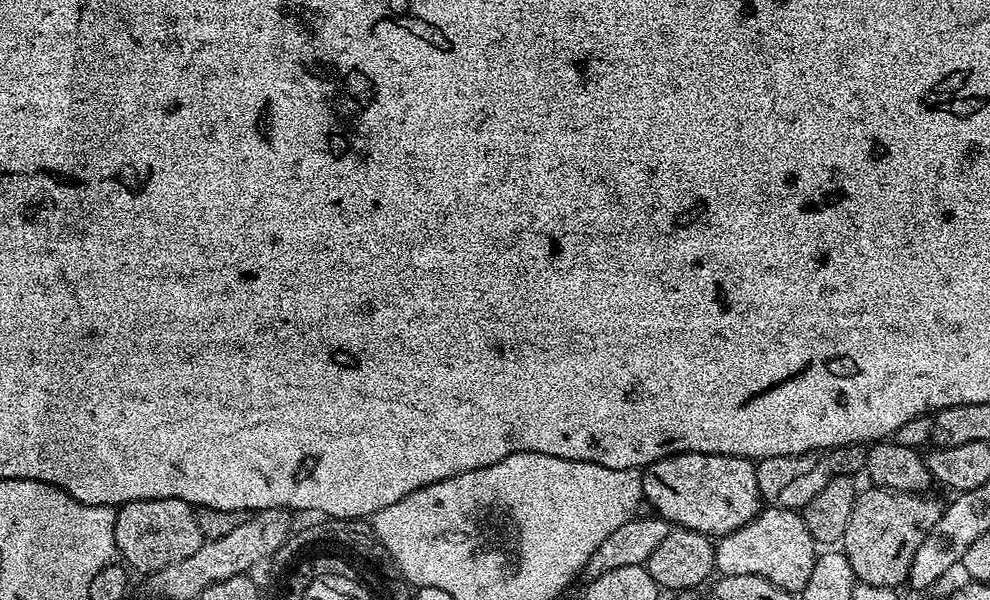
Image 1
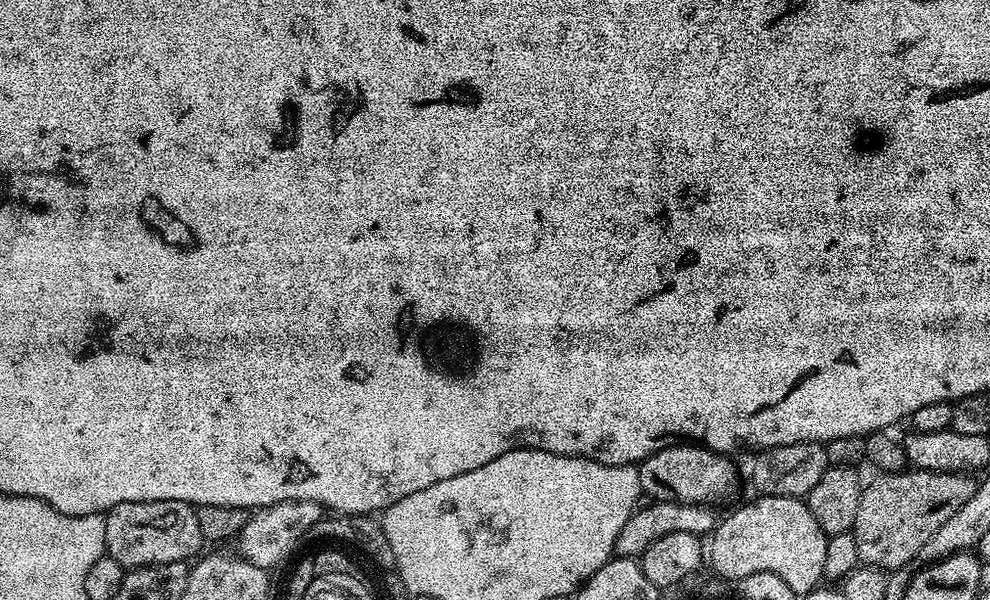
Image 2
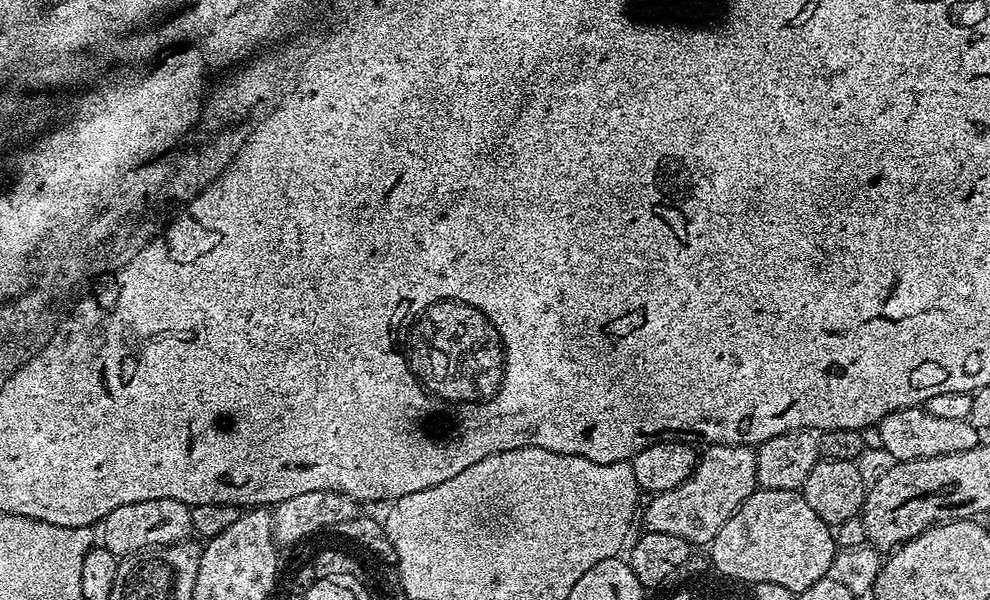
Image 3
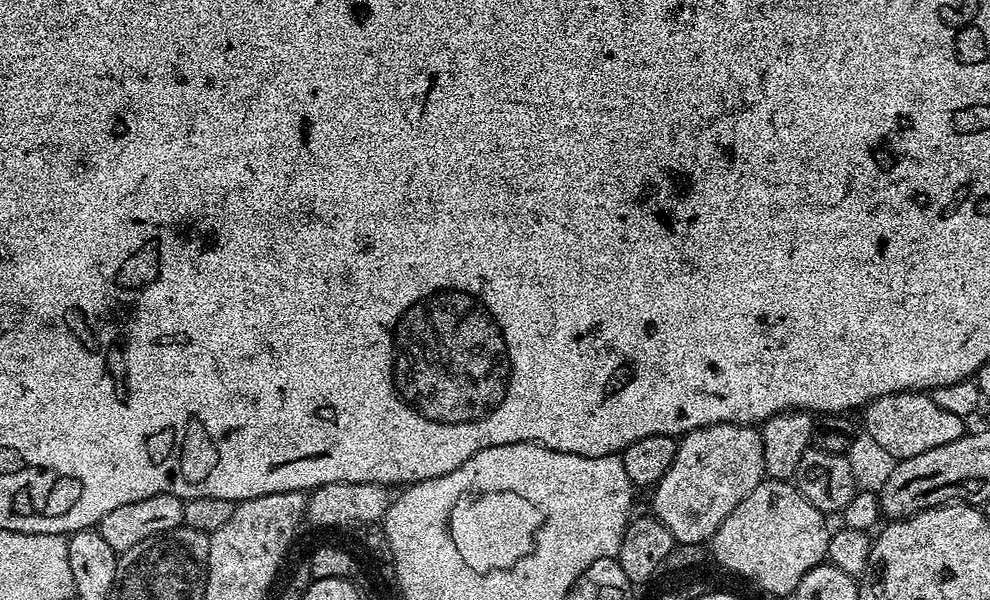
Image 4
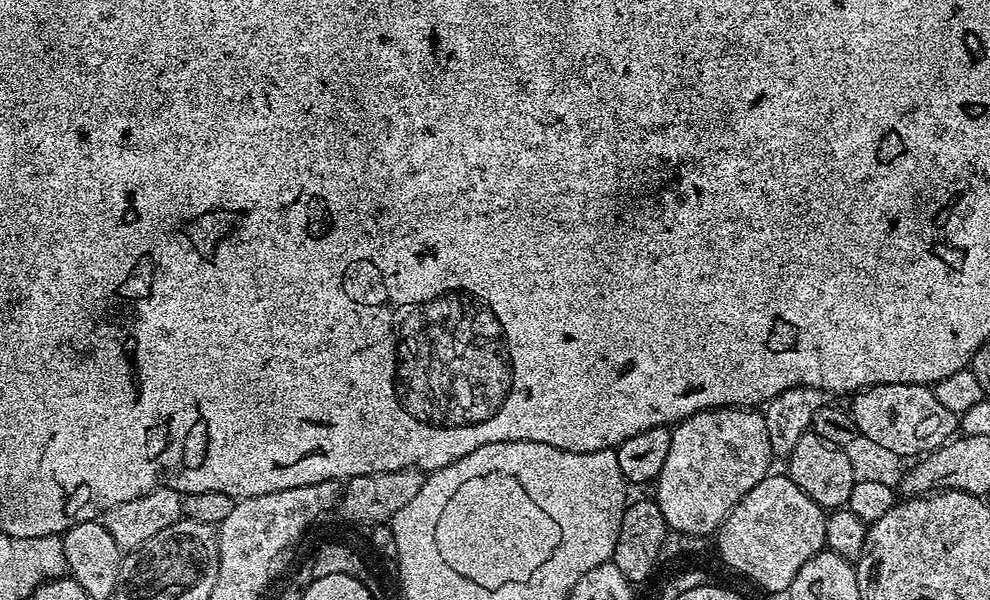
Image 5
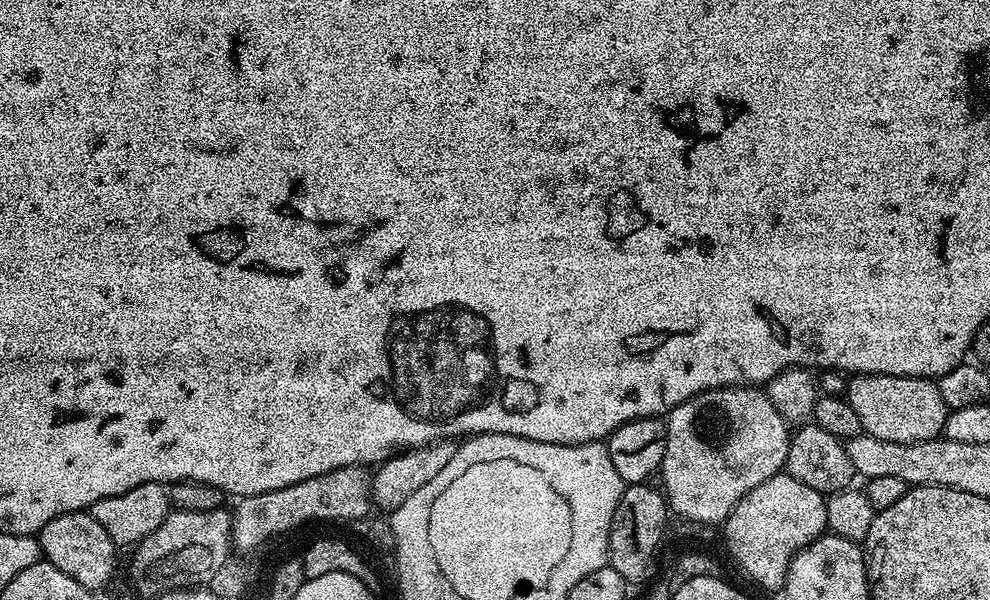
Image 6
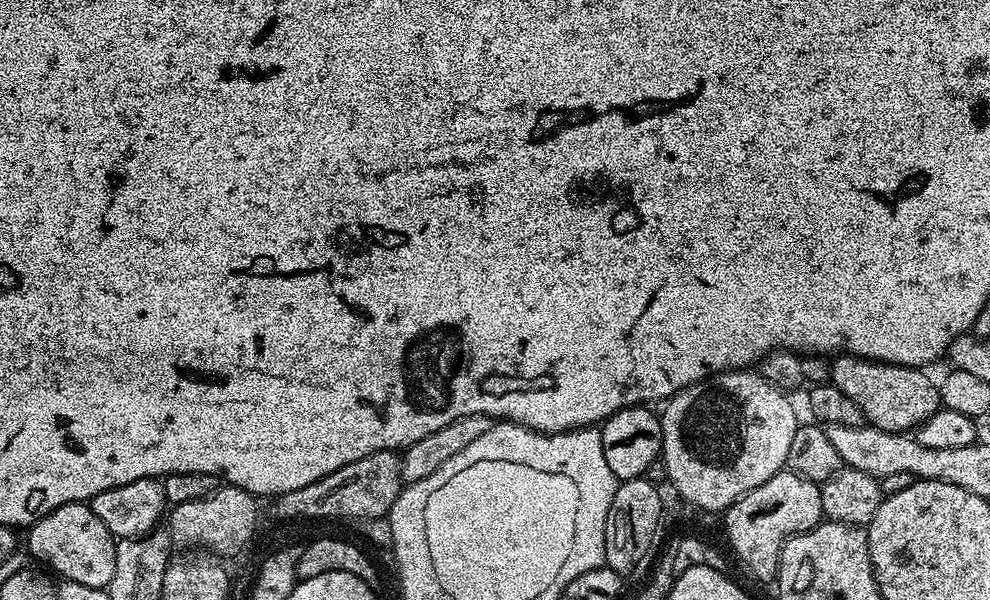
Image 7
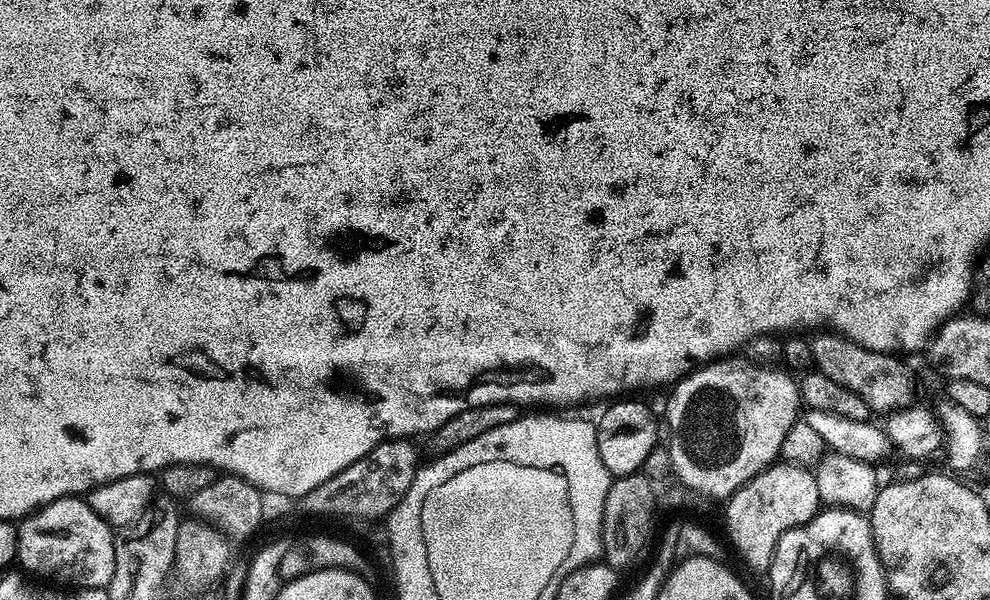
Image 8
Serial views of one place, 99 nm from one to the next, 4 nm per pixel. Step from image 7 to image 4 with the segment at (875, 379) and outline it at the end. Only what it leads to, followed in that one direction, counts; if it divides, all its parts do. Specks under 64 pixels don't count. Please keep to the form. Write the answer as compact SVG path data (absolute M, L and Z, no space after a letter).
M895 392L889 396L880 396L867 404L862 415L863 431L897 461L934 450L934 446L946 446L946 442L954 442L966 435L965 417L942 410L942 406L932 401L931 395L923 392Z

